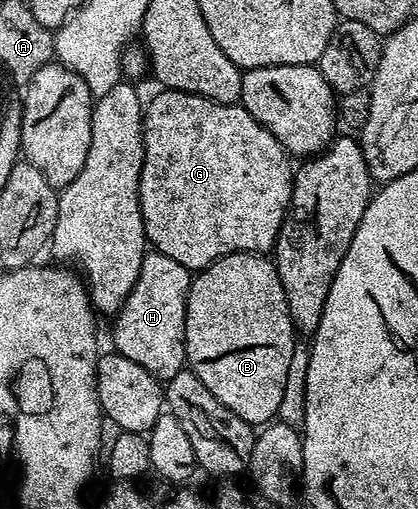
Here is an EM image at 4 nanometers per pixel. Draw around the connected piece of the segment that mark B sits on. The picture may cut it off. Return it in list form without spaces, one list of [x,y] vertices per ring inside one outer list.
[[[233,252],[227,256],[221,256],[191,279],[186,303],[186,362],[189,371],[194,372],[196,378],[200,378],[200,382],[204,382],[204,386],[208,386],[208,390],[212,390],[212,394],[216,394],[216,398],[224,402],[228,410],[232,410],[232,414],[244,418],[244,422],[248,422],[251,426],[270,424],[282,408],[282,399],[286,396],[286,383],[290,380],[290,367],[294,364],[294,336],[296,337],[296,329],[288,310],[288,298],[280,282],[278,267],[274,265],[269,255],[256,252]]]

